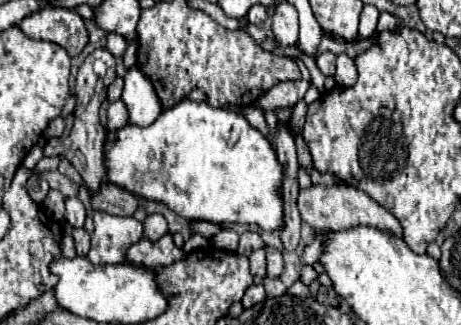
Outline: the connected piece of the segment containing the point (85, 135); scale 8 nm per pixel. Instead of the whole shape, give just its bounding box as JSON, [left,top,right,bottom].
[44,48,116,192]

